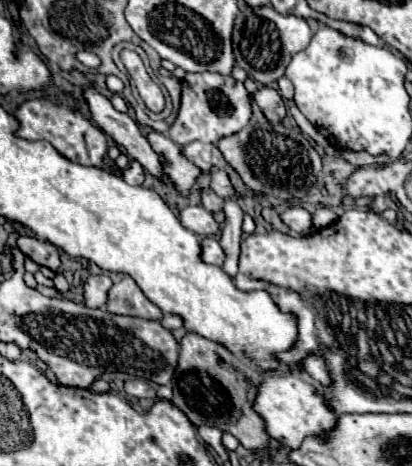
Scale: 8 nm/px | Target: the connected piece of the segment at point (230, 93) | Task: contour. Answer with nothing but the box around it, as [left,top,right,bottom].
[168,73,252,145]

